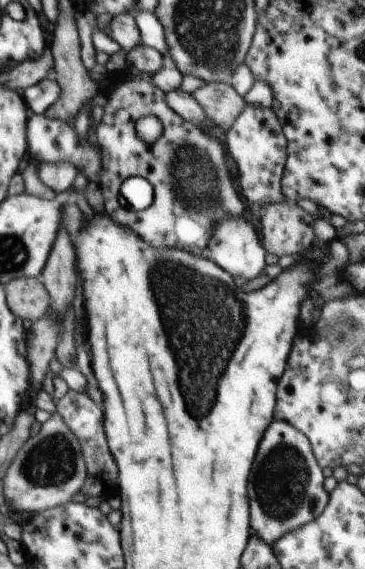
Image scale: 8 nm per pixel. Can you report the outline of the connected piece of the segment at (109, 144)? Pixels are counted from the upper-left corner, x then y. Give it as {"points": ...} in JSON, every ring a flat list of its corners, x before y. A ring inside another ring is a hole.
{"points":[[125,62,121,72,113,73,110,77,102,77,96,81,96,84,98,88,102,88,102,92,98,92,99,95,106,100,102,106,100,122,95,130,96,144,104,159,97,186,104,198,103,212,105,215,108,214,110,220,130,228,140,240,144,240,152,248,178,248,194,256,202,256,202,258,206,257,210,239,213,238,212,230,208,226,214,220,222,220,224,214,228,214,226,219,236,216,242,220,252,220,250,202,242,200,236,172,230,172,230,156,228,156,229,150,226,149,226,144,222,144,218,136,210,136,206,128,198,128,198,123,191,123,190,120,182,120,178,117,164,101,164,92,152,86,150,73,130,68],[149,115,159,120,163,130,160,137,150,144,140,140,135,131,136,121],[131,177,144,178,154,190,152,203,145,210,132,210,118,192,120,184]]}

